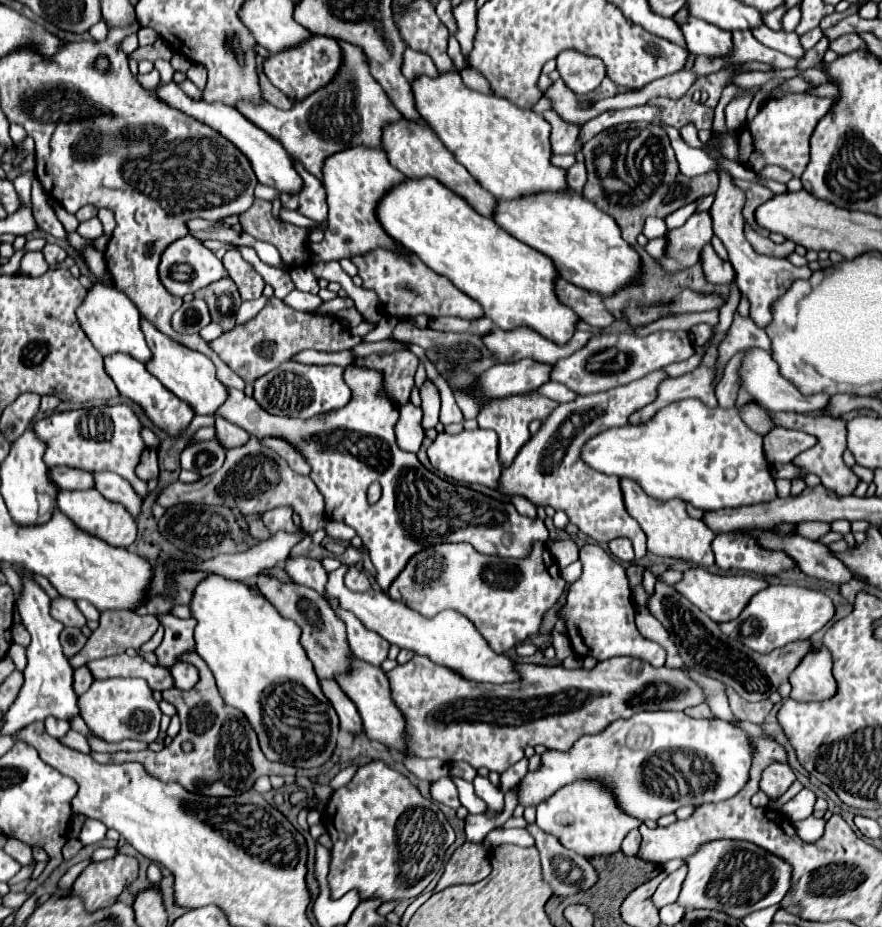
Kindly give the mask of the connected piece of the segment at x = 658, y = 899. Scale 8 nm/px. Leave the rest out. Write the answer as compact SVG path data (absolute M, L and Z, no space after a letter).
M681 864L675 872L667 874L667 878L661 882L652 897L653 904L657 908L662 908L667 904L677 902L677 894L681 890L681 882L685 880L685 870L687 870L687 866Z

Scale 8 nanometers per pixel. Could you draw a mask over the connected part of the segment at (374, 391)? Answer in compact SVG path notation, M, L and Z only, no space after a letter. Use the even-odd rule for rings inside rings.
M357 366L345 368L345 382L349 384L353 398L345 408L333 410L329 414L319 414L317 418L299 420L299 418L277 418L273 414L265 414L261 406L257 406L255 398L245 396L245 392L227 388L227 400L217 410L217 416L223 416L225 420L241 426L249 434L257 438L265 436L281 436L287 438L311 464L311 480L317 484L319 492L325 498L325 510L331 514L333 520L345 522L351 526L363 540L363 546L369 550L369 554L375 554L373 566L377 570L377 582L383 588L383 592L389 590L393 578L401 574L401 570L407 566L407 562L421 550L437 544L457 544L467 542L471 544L479 554L495 554L501 558L527 558L531 552L533 542L547 542L547 528L543 520L539 518L527 518L521 516L513 504L499 502L483 496L479 492L473 492L465 486L455 486L437 474L429 472L415 454L403 452L395 442L395 424L399 420L399 410L381 394L381 374L377 370L365 370ZM371 482L381 482L383 494L377 504L367 502L367 488Z

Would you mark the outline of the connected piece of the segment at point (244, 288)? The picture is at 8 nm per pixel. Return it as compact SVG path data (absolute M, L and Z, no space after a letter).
M229 250L223 258L223 266L229 272L231 280L237 284L241 300L255 300L255 298L261 296L261 292L265 288L265 282L253 270L253 266L249 266L249 262L243 260L239 250Z

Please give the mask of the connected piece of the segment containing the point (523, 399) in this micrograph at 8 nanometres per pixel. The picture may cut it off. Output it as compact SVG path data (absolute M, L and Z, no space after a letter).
M529 392L529 394L521 394L521 396L509 396L509 398L497 398L495 402L491 400L491 402L485 402L481 406L481 410L477 414L477 422L479 422L479 428L491 428L497 432L501 464L509 466L513 462L513 458L517 456L519 448L531 438L529 422L547 418L555 406L557 406L557 402L553 402L547 396L537 394L537 392Z

